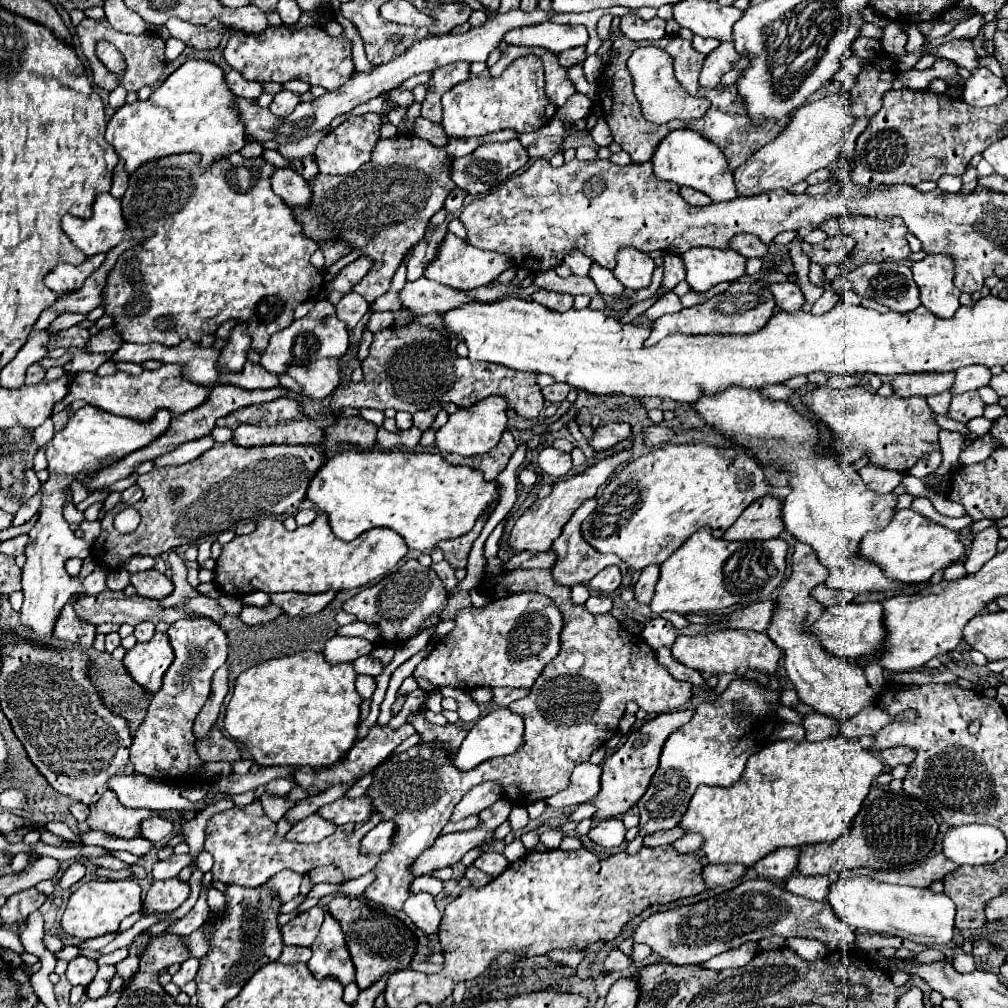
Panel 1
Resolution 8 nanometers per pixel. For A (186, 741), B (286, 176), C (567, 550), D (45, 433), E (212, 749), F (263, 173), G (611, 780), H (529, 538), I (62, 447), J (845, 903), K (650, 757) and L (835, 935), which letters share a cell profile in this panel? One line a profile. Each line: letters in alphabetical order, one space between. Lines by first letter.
A
B
C
D
E
F
G K
H
I
J
L

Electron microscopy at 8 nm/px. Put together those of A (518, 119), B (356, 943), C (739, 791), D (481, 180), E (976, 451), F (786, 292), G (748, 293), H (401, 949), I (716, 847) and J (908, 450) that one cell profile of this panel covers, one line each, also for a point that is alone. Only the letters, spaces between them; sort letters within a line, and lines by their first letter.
A
B H
C I
D
E
F
G
J

